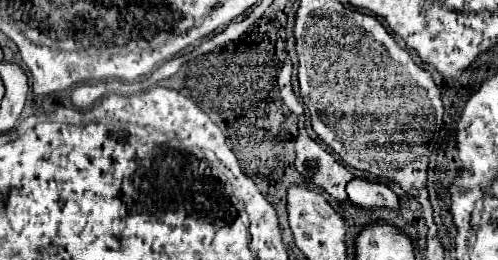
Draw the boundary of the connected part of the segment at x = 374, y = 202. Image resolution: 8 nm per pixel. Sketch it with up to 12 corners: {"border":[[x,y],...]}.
{"border":[[355,177],[347,185],[353,205],[397,211],[397,195],[383,183]]}

